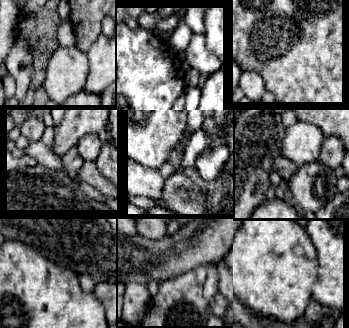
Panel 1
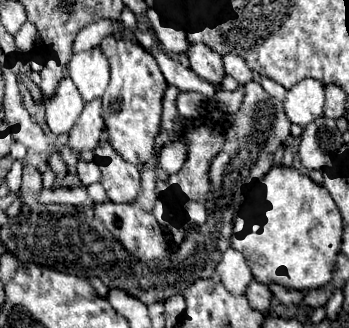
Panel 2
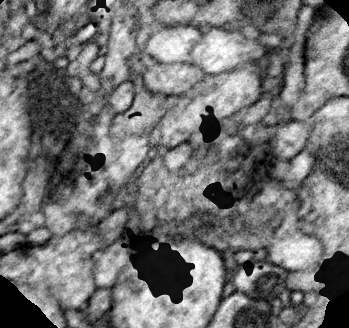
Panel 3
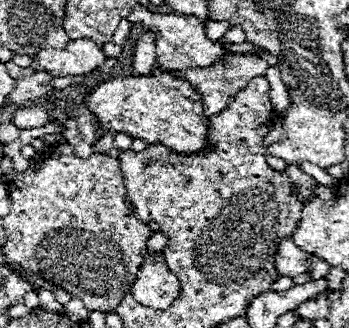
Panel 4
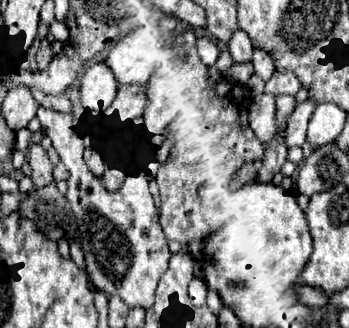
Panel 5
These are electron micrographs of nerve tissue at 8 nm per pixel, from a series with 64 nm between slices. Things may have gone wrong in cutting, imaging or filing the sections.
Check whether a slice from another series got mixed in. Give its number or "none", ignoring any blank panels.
4

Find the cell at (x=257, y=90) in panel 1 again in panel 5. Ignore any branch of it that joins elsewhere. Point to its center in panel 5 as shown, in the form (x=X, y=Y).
(x=264, y=66)

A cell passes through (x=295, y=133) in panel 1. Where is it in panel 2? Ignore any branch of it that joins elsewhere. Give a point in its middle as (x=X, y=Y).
(x=304, y=103)

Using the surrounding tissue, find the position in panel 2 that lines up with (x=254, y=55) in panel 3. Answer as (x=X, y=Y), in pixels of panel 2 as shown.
(x=113, y=39)

